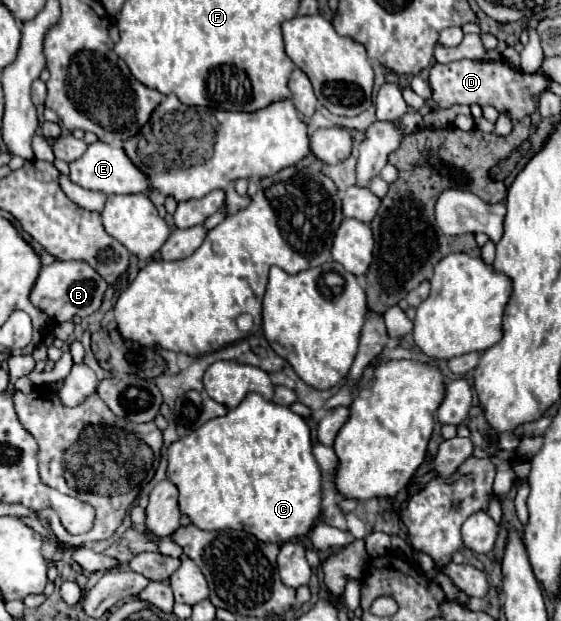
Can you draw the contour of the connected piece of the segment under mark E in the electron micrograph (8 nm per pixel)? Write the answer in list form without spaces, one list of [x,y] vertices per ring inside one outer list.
[[[106,142],[90,144],[82,158],[70,162],[68,178],[86,190],[100,190],[104,194],[134,194],[144,192],[148,188],[146,178],[142,178],[142,172],[126,158],[124,150],[120,146],[110,146]]]

